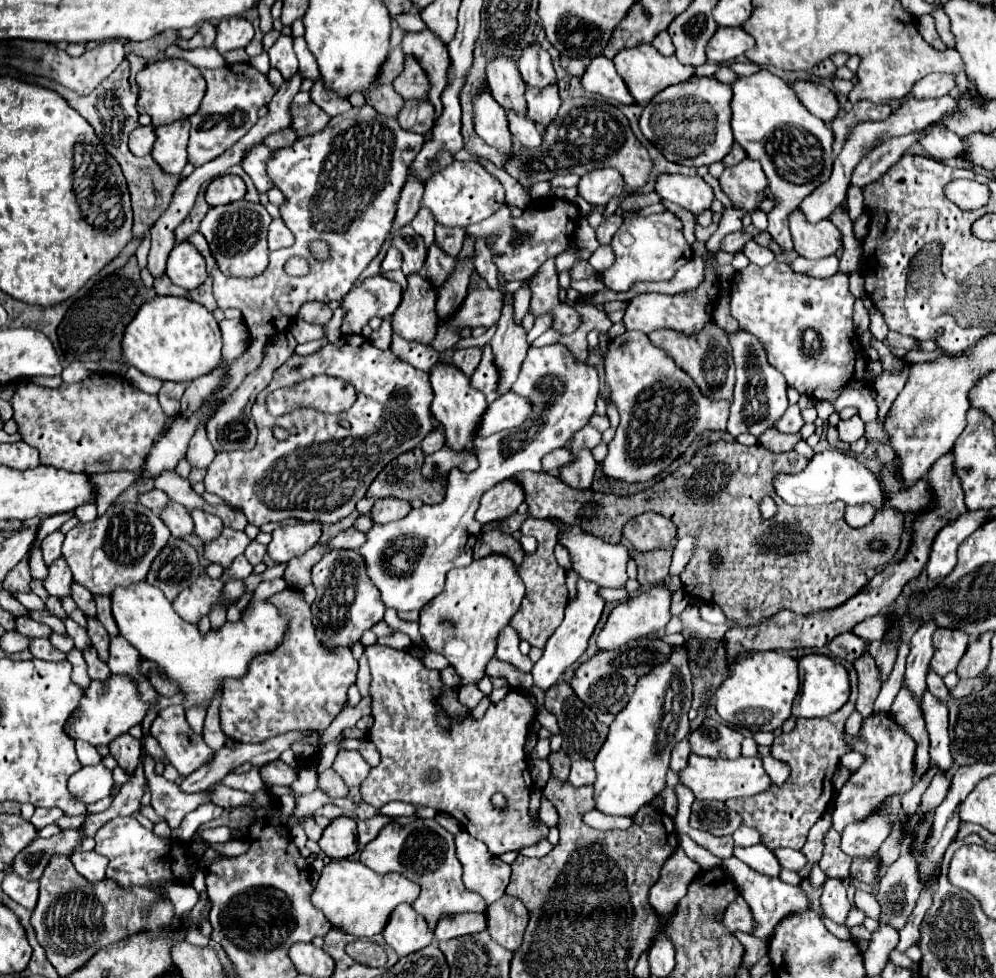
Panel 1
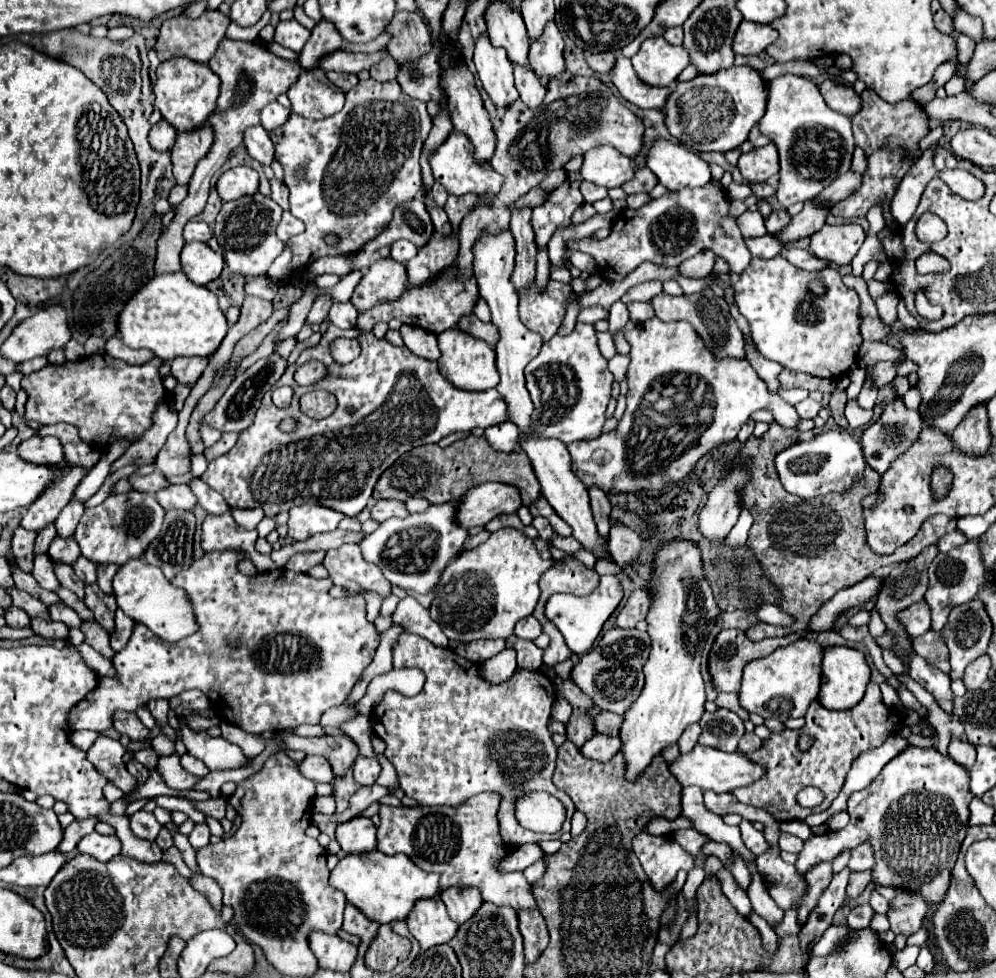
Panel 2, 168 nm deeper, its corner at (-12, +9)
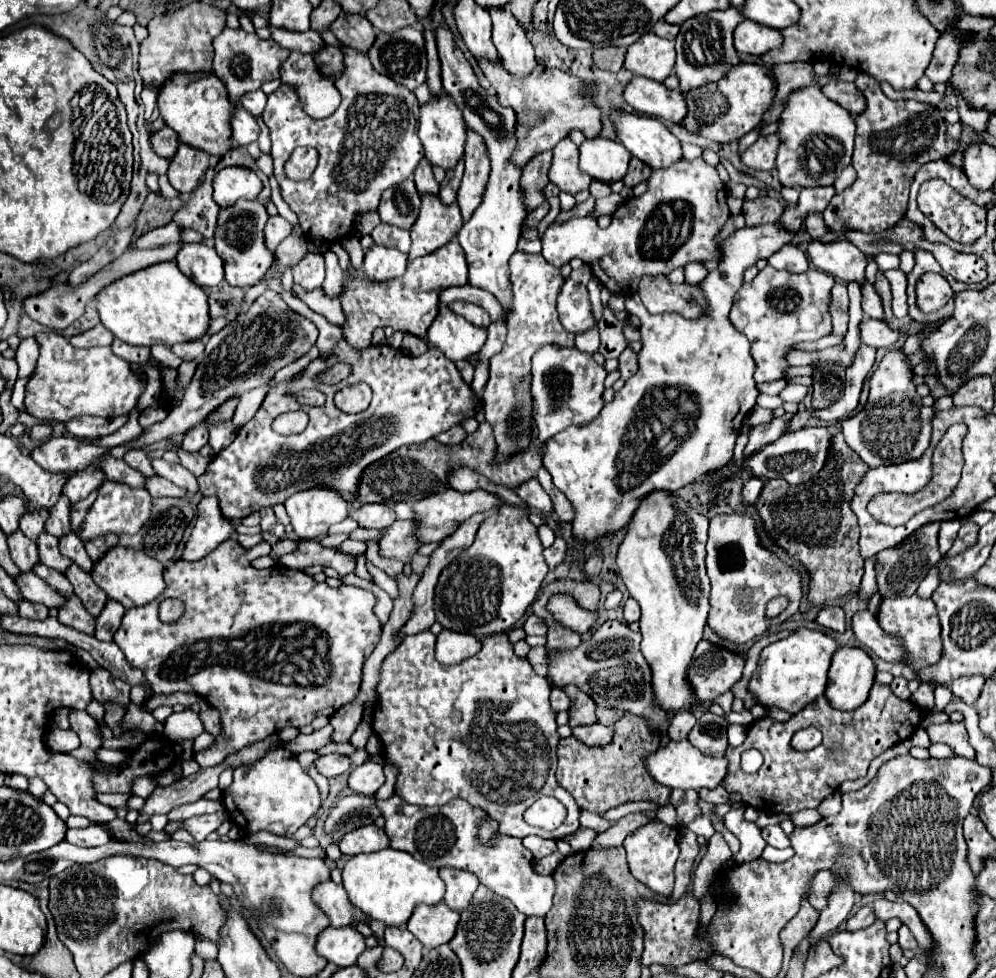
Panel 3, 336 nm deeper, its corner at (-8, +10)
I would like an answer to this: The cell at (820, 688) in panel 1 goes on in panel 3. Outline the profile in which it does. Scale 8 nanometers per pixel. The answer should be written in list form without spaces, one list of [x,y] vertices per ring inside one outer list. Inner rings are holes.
[[[841,646],[831,658],[825,696],[833,708],[857,708],[867,700],[873,678],[875,664],[869,654],[861,648]]]

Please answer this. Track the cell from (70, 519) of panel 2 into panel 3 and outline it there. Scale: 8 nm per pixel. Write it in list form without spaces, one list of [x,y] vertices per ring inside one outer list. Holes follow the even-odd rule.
[[[87,468],[83,472],[79,472],[77,476],[73,476],[65,488],[63,488],[63,494],[69,498],[71,504],[79,502],[79,500],[85,500],[101,482],[103,482],[103,472],[101,470],[95,470],[95,468]]]

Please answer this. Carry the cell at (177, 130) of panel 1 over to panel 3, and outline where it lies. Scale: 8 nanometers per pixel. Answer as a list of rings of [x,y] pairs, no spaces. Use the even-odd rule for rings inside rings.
[[[179,144],[177,154],[169,162],[167,176],[175,190],[179,190],[181,194],[189,194],[199,186],[199,180],[207,168],[209,168],[207,152],[187,144]]]

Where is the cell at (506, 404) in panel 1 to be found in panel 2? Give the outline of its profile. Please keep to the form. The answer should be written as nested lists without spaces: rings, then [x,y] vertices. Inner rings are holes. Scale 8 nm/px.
[[[331,325],[329,331],[321,337],[321,343],[317,347],[305,349],[299,355],[299,359],[291,367],[287,367],[283,377],[273,385],[273,387],[281,387],[281,385],[293,387],[295,395],[293,395],[291,405],[287,409],[275,407],[271,401],[271,389],[269,389],[263,395],[261,407],[255,415],[255,421],[251,423],[251,427],[247,427],[239,435],[237,445],[229,453],[225,453],[209,463],[209,467],[201,475],[201,479],[209,487],[219,491],[231,509],[261,507],[265,511],[265,517],[275,517],[279,511],[289,511],[293,505],[317,503],[317,505],[335,509],[347,517],[355,517],[357,513],[361,513],[367,507],[373,487],[375,487],[377,479],[381,477],[381,473],[395,459],[399,459],[399,455],[403,455],[405,451],[421,447],[421,445],[429,445],[429,443],[439,443],[443,437],[447,437],[451,433],[473,431],[475,427],[487,429],[487,427],[503,423],[507,419],[507,405],[501,399],[497,389],[487,389],[483,393],[467,393],[463,389],[455,389],[455,385],[451,385],[439,373],[437,361],[427,361],[423,357],[417,357],[407,347],[395,347],[385,339],[377,339],[373,333],[359,337],[361,353],[357,359],[353,359],[347,365],[335,363],[331,357],[331,351],[329,351],[331,341],[335,337],[351,337],[351,333],[359,333],[359,331],[355,327],[343,331],[335,325]],[[313,359],[327,365],[329,377],[325,377],[323,381],[319,381],[313,387],[297,385],[293,379],[295,369]],[[313,389],[325,389],[337,397],[339,405],[337,405],[337,411],[333,411],[333,415],[317,421],[317,419],[311,419],[305,413],[301,413],[299,399],[303,393],[313,391]],[[285,417],[293,417],[299,423],[297,431],[291,435],[279,431],[279,427],[277,427]]]

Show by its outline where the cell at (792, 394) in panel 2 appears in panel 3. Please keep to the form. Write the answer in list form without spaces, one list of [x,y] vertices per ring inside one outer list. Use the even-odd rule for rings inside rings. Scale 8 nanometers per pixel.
[[[775,380],[775,382],[767,382],[767,384],[759,384],[759,390],[769,396],[779,396],[787,384],[789,384],[787,380]]]

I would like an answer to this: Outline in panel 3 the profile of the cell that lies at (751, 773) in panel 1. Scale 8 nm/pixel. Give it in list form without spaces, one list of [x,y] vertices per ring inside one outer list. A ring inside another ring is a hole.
[[[681,740],[681,742],[669,742],[669,746],[663,746],[659,748],[655,754],[651,754],[647,758],[647,770],[649,774],[659,782],[659,784],[665,784],[665,786],[671,786],[671,788],[717,788],[721,782],[723,782],[723,776],[727,774],[727,766],[729,766],[729,760],[727,758],[711,758],[711,756],[705,756],[701,754],[689,740]]]

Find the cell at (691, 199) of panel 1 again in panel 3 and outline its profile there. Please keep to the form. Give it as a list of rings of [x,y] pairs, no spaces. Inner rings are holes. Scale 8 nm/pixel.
[[[613,112],[611,118],[615,122],[621,144],[649,168],[669,168],[683,158],[681,142],[661,120],[625,112]]]

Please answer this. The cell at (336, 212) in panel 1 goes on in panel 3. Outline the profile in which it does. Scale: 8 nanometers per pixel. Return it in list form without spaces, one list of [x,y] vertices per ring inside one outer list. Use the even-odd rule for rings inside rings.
[[[345,48],[345,72],[335,78],[335,86],[343,100],[329,118],[315,120],[307,116],[295,90],[285,84],[269,96],[263,112],[263,122],[269,128],[273,144],[275,178],[279,186],[287,184],[287,188],[281,188],[281,196],[299,216],[303,234],[323,244],[333,244],[349,236],[363,214],[379,208],[381,194],[407,180],[423,158],[423,146],[417,138],[419,102],[411,90],[379,74],[367,56],[351,52],[351,48]],[[337,134],[343,134],[343,142],[337,142]],[[297,146],[313,146],[319,152],[319,164],[307,182],[293,182],[283,174],[283,164]]]

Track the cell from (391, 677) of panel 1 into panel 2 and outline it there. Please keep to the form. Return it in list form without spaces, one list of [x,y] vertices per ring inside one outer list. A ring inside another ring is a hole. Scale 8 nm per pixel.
[[[403,633],[399,637],[399,643],[393,649],[393,667],[395,669],[417,667],[425,673],[425,687],[419,695],[405,697],[399,693],[385,693],[383,701],[371,713],[371,729],[377,737],[381,737],[387,743],[385,757],[393,763],[399,787],[405,791],[407,797],[415,799],[419,805],[459,805],[483,791],[499,793],[501,805],[497,817],[501,825],[501,837],[511,847],[537,843],[545,839],[559,839],[559,835],[571,829],[571,817],[575,813],[575,805],[571,797],[561,793],[551,781],[557,759],[557,745],[553,743],[549,731],[551,705],[555,701],[555,689],[549,677],[541,675],[539,671],[527,671],[517,667],[511,679],[493,685],[479,675],[479,667],[473,661],[467,661],[455,655],[451,649],[437,647],[431,641],[411,633]],[[533,791],[547,791],[565,803],[567,821],[559,833],[555,835],[533,833],[525,831],[517,823],[515,801]]]

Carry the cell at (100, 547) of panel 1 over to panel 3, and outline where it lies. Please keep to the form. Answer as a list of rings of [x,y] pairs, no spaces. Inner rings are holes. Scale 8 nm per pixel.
[[[105,480],[99,488],[97,500],[87,510],[77,536],[87,542],[97,536],[107,536],[107,534],[117,534],[117,536],[135,534],[143,528],[143,524],[147,524],[147,520],[151,516],[151,506],[153,506],[153,500],[147,490],[143,490],[143,488],[135,490],[135,488],[129,488],[127,484],[115,484],[115,482]]]

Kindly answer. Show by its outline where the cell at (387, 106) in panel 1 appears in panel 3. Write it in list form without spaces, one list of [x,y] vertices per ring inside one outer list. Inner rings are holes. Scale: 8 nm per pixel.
[[[339,16],[335,24],[331,24],[331,32],[335,38],[357,52],[367,54],[375,42],[375,30],[367,18],[361,16]]]

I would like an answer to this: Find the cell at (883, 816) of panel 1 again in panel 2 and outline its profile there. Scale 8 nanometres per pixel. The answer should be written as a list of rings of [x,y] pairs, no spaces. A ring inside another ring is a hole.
[[[867,843],[859,845],[857,849],[851,851],[851,859],[849,859],[849,871],[857,873],[857,871],[867,871],[873,867],[873,851]]]

